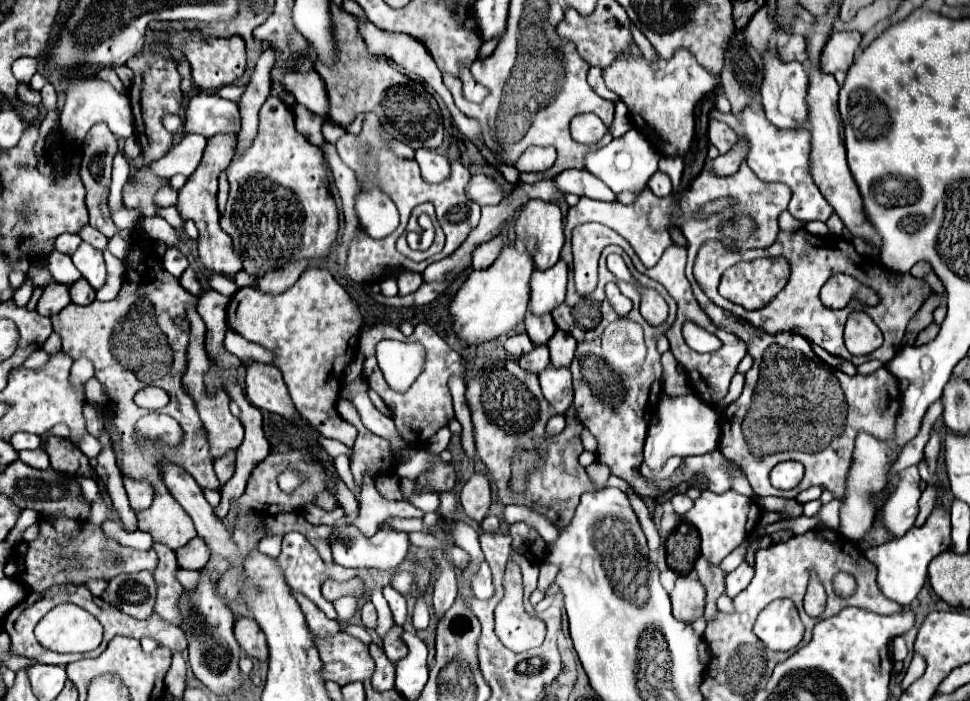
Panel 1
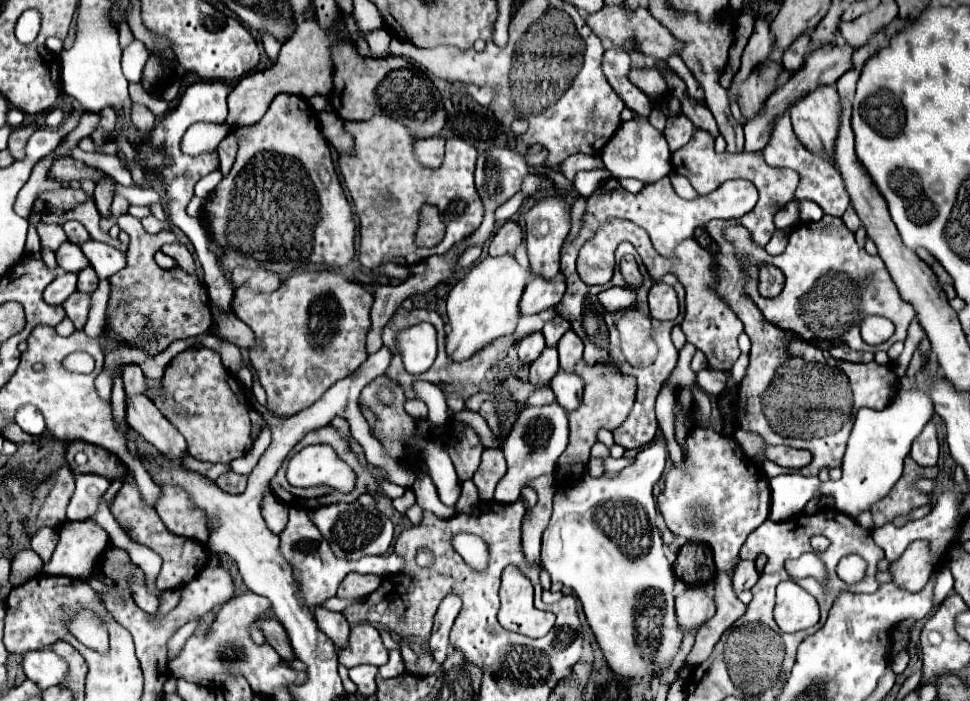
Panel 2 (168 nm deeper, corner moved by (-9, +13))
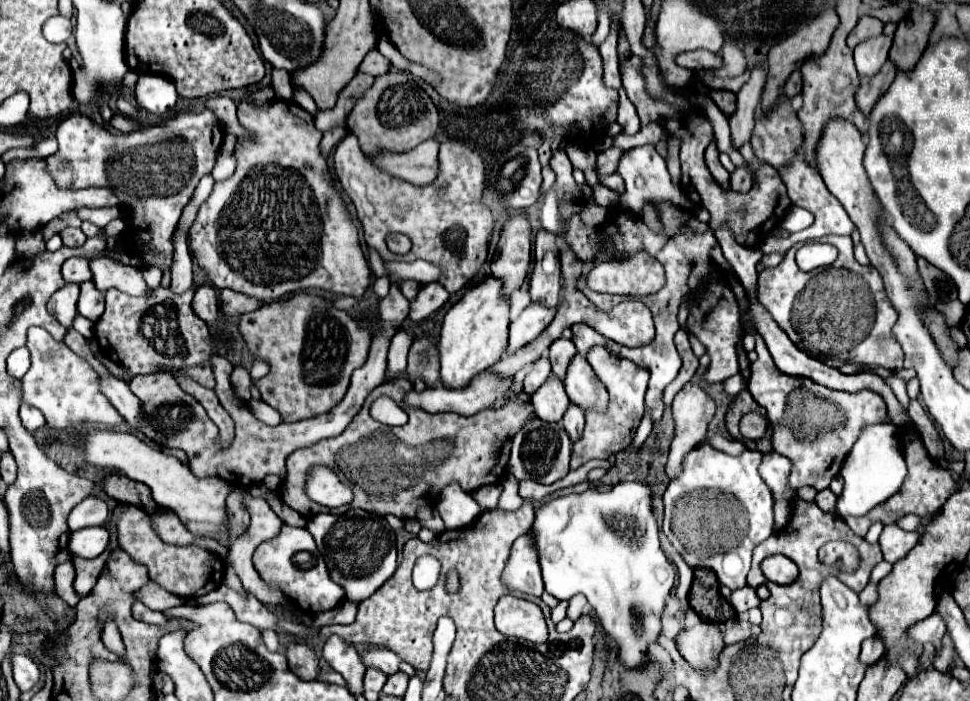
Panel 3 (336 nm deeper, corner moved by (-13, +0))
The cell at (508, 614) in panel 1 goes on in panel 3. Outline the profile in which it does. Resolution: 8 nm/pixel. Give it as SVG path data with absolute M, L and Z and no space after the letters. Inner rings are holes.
M510 594L502 596L496 604L496 630L504 636L524 638L536 644L548 640L548 626L542 610L534 602Z

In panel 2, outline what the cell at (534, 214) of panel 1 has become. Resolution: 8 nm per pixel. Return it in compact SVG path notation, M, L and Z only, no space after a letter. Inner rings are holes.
M544 197L526 213L526 245L530 269L538 277L552 279L560 273L560 247L570 231L570 213L562 197Z

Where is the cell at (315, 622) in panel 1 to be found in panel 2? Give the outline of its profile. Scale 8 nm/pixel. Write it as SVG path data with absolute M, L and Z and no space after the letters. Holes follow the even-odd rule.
M316 607L314 611L318 627L334 641L338 649L344 649L348 645L348 635L350 635L350 625L342 617L342 613L332 613L324 607Z

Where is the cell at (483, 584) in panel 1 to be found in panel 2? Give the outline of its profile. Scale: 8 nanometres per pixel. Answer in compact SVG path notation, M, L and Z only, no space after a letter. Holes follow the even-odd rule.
M458 533L452 543L454 543L454 549L464 557L464 561L468 565L472 565L478 571L486 567L486 563L488 563L488 545L480 537L470 535L470 533Z

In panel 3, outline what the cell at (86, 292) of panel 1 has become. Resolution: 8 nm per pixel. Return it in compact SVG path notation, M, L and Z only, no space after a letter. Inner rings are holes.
M92 282L80 284L80 300L78 300L78 312L86 316L88 320L96 322L104 312L104 294L96 290Z

